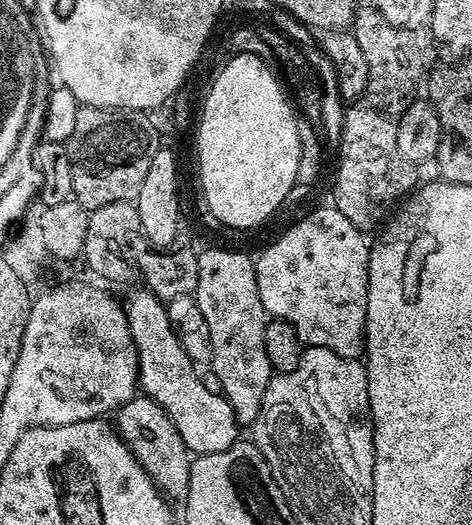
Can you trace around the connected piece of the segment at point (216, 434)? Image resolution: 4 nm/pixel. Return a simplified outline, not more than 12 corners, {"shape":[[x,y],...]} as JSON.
{"shape":[[126,300],[138,384],[192,454],[238,439],[234,410],[204,385],[165,301]]}

